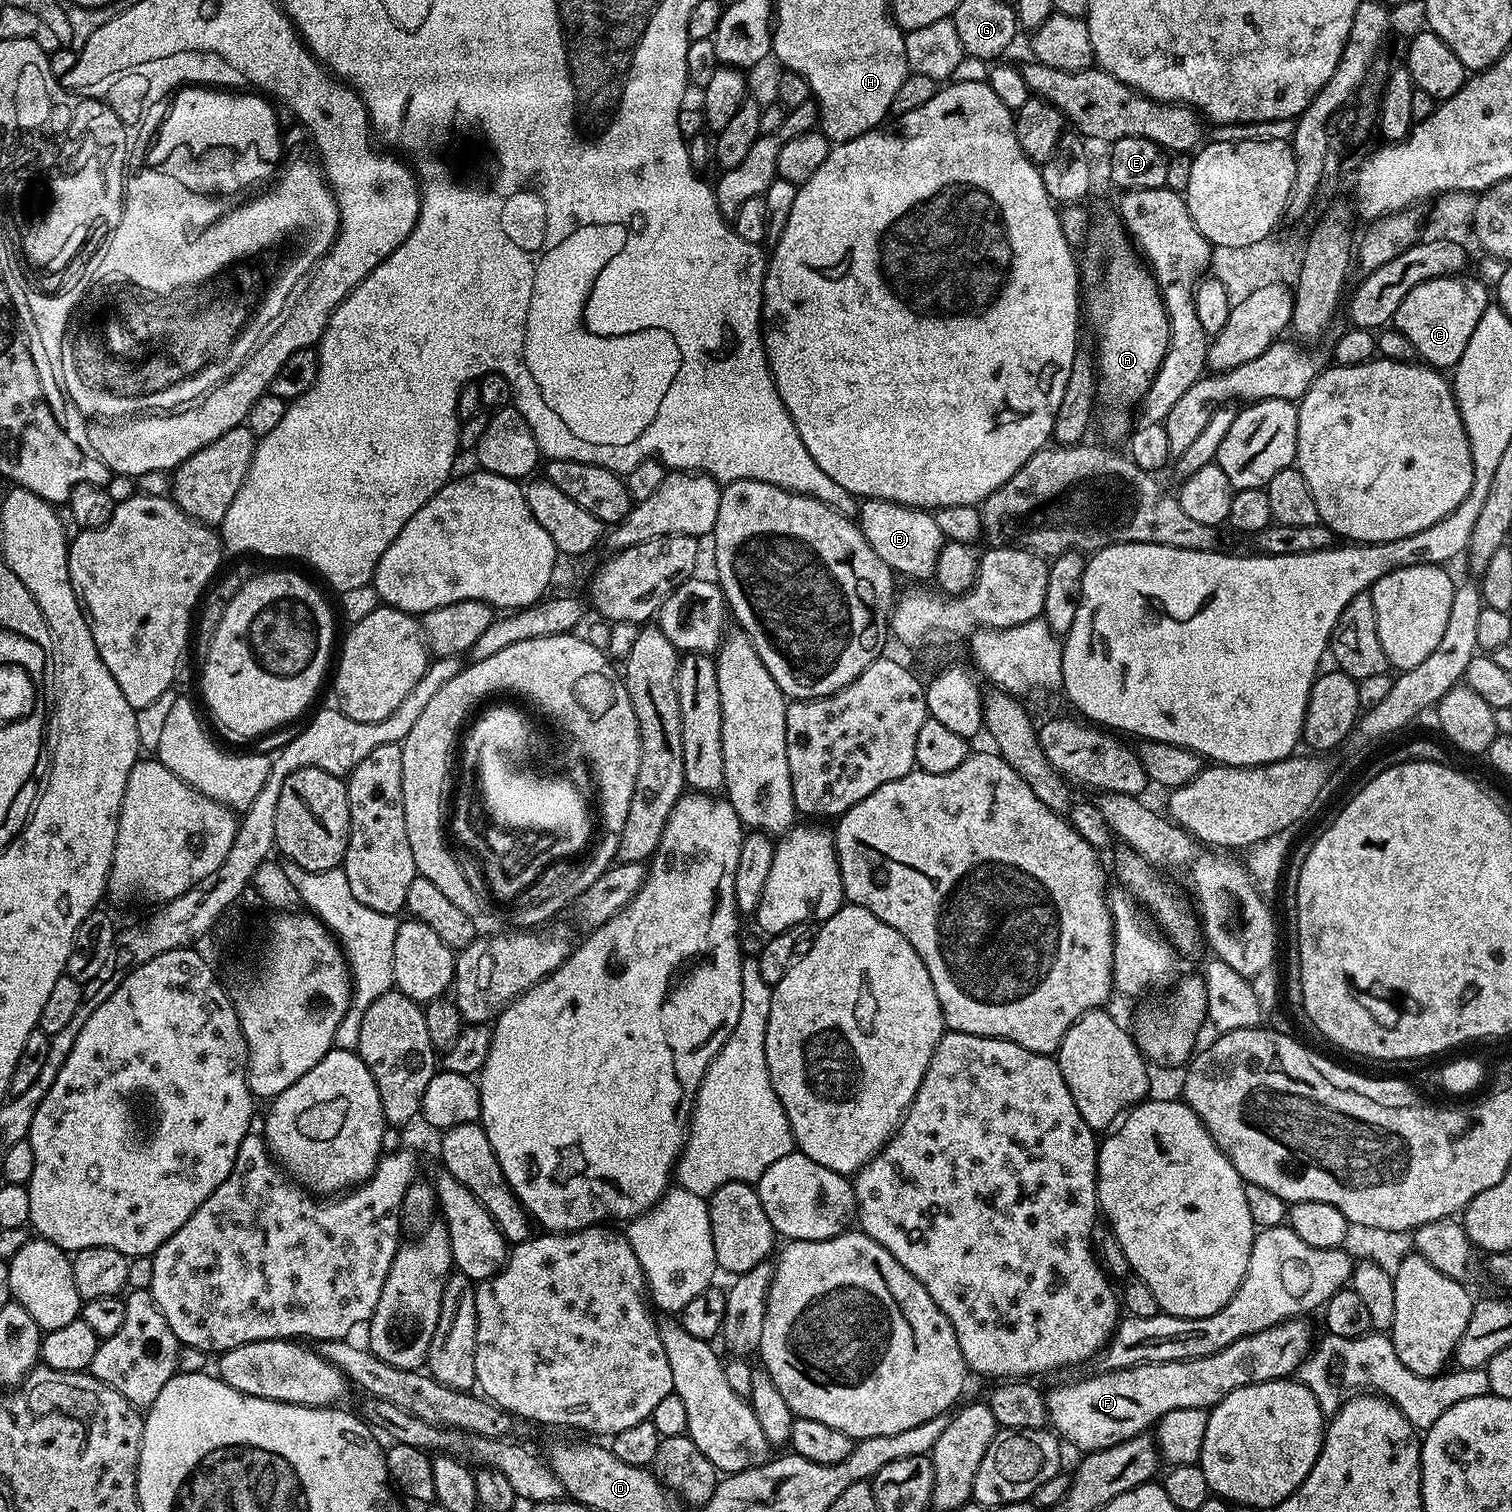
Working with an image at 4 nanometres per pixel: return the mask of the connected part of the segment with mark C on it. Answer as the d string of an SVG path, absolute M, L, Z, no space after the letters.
M1468 275L1443 276L1414 286L1391 319L1395 328L1414 342L1417 357L1437 370L1455 369L1474 326L1478 326L1478 318L1490 307L1489 289L1475 275Z

